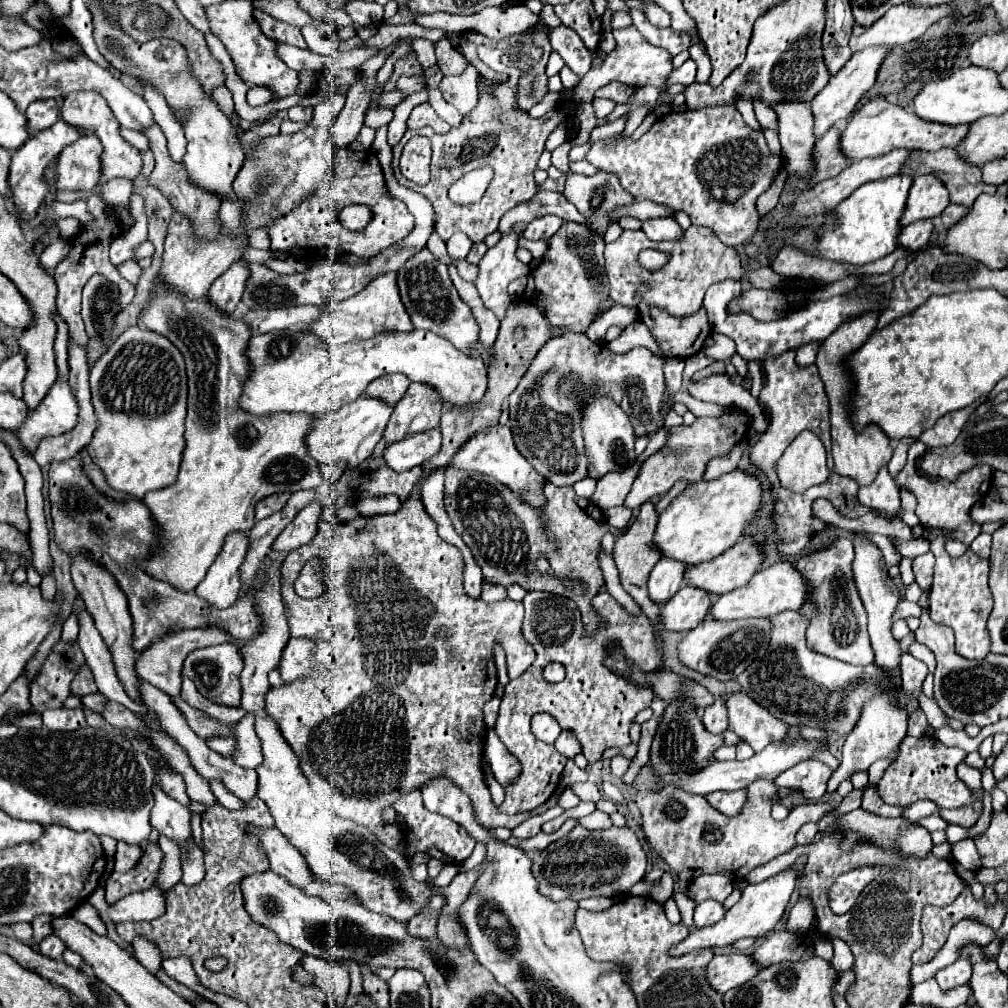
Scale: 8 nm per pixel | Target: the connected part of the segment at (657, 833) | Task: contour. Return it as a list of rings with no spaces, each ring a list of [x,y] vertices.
[[[645,766],[633,782],[637,808],[641,812],[641,828],[647,842],[665,860],[679,882],[691,882],[691,878],[701,874],[729,874],[735,882],[741,882],[753,868],[793,850],[797,846],[795,834],[805,822],[819,822],[825,814],[833,812],[833,806],[827,802],[801,804],[793,808],[785,820],[773,820],[771,802],[779,800],[779,788],[773,780],[755,780],[747,788],[745,808],[735,818],[727,818],[715,808],[709,808],[703,796],[677,792],[677,788],[645,792],[645,784],[653,780],[651,772],[653,770]]]

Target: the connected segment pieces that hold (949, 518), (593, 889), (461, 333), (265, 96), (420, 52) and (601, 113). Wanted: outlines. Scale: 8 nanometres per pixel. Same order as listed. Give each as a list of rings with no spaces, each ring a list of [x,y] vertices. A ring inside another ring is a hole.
[[[915,442],[911,446],[911,456],[907,458],[907,464],[899,472],[895,482],[897,482],[897,486],[907,486],[915,494],[915,498],[917,498],[917,510],[915,512],[917,512],[923,528],[941,528],[945,534],[951,534],[953,540],[959,540],[959,542],[969,546],[981,534],[981,524],[975,524],[969,512],[987,494],[987,490],[991,486],[993,470],[985,468],[985,466],[971,468],[955,484],[949,484],[947,480],[931,480],[927,476],[921,476],[919,468],[917,468],[917,458],[925,450],[927,450],[927,446],[923,442]]]
[[[575,826],[567,836],[541,850],[533,862],[533,876],[537,876],[541,894],[551,900],[625,894],[645,876],[645,870],[647,854],[643,852],[635,832],[627,826],[611,826],[607,830],[587,830],[583,826]]]
[[[423,248],[421,252],[413,254],[405,262],[405,266],[397,270],[397,286],[415,328],[431,330],[437,336],[447,338],[455,348],[471,352],[471,344],[479,340],[479,328],[477,322],[473,320],[473,314],[469,312],[469,306],[461,302],[457,290],[453,288],[453,282],[449,280],[447,274],[447,266],[443,262],[439,262],[427,248]]]
[[[255,86],[255,88],[249,88],[249,92],[246,95],[247,103],[251,106],[259,106],[269,103],[271,100],[271,92],[267,88],[261,88],[261,86]]]
[[[413,38],[413,40],[411,40],[411,50],[417,52],[417,60],[419,60],[419,64],[421,64],[423,68],[431,68],[431,66],[437,64],[433,46],[435,46],[435,44],[429,42],[429,40],[425,40],[425,38]]]
[[[597,99],[593,100],[593,107],[598,119],[605,118],[609,115],[615,108],[616,103],[609,99]]]

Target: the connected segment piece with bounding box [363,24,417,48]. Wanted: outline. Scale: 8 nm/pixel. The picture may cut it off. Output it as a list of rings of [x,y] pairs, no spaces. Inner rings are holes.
[[[383,24],[375,36],[371,36],[369,40],[363,42],[363,46],[365,48],[387,48],[393,40],[405,38],[405,36],[417,36],[417,26],[415,24],[403,24],[403,26]]]

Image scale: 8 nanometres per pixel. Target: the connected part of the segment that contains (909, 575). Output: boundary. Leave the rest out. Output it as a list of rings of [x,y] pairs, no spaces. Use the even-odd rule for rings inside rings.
[[[904,557],[900,563],[900,576],[905,587],[915,582],[915,576],[912,570],[912,561],[914,557]]]

